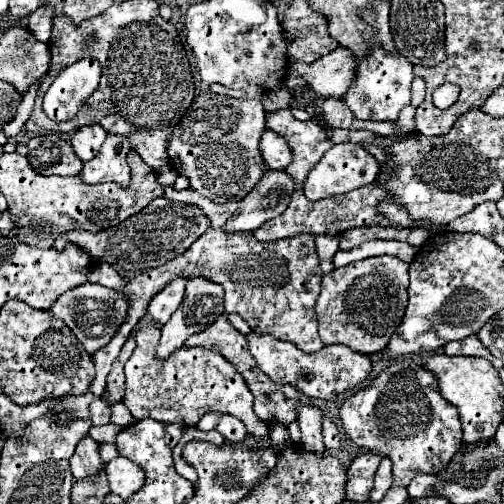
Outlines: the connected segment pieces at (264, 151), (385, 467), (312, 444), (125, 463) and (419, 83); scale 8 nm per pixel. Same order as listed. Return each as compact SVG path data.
M273 131L263 133L259 151L261 151L261 159L265 161L267 169L285 169L293 159L293 153L287 141Z
M383 457L377 473L375 473L375 485L373 485L373 491L369 493L369 501L373 503L379 503L385 493L389 491L391 487L391 481L393 481L393 475L391 475L391 461L387 457Z
M299 407L299 427L301 427L301 449L309 451L309 453L317 453L317 457L321 457L321 453L325 453L325 445L323 445L323 437L321 437L321 409L315 407Z
M117 457L107 463L107 477L111 485L111 493L129 499L137 489L141 489L145 481L145 471L125 457Z
M415 77L415 79L413 79L411 95L413 95L411 105L413 105L413 107L417 107L417 105L423 101L423 97L425 97L425 83L423 83L423 79L421 79L421 77Z

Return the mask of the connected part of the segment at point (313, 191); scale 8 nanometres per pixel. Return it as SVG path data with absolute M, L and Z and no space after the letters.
M345 142L335 144L323 155L323 159L309 171L309 177L303 185L303 193L309 201L319 201L325 197L349 193L357 187L373 183L379 175L379 163L360 144Z

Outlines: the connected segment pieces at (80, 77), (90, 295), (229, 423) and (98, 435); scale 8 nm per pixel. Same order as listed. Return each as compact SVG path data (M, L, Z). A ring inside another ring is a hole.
M85 57L65 67L45 93L43 109L55 121L69 121L85 99L97 89L101 65L95 57Z
M85 283L85 285L73 287L73 289L69 289L69 293L63 293L61 297L57 297L57 301L53 301L53 305L49 307L49 313L53 317L61 319L75 333L75 337L83 343L85 351L89 355L93 355L97 349L101 349L103 345L109 343L109 339L115 335L119 325L125 321L127 307L129 307L129 301L119 291L107 289L103 285Z
M221 415L221 421L219 421L217 429L219 429L219 431L223 433L223 437L229 439L229 441L241 441L241 439L245 439L245 435L247 435L245 425L243 425L239 419L233 419L233 417L229 417L229 415Z
M107 423L103 427L91 427L89 429L89 435L99 441L99 443L115 443L115 437L117 433L121 431L119 425L113 425L113 423Z

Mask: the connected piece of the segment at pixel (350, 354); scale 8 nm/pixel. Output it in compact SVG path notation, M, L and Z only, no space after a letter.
M247 335L249 349L259 365L259 369L281 385L293 385L303 391L307 397L317 397L325 401L335 401L349 389L355 389L371 373L371 359L363 353L355 353L347 345L327 345L317 353L303 353L293 343L277 341L271 335Z

